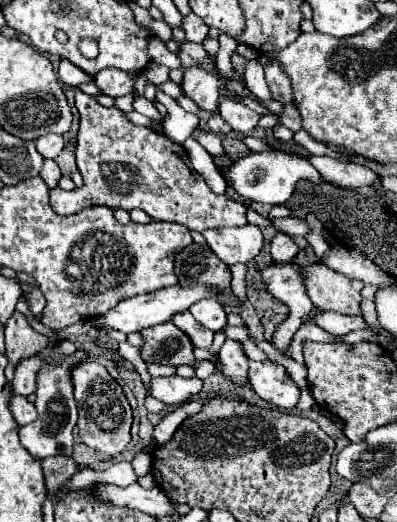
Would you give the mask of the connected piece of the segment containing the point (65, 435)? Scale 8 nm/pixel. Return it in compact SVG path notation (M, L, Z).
M77 351L67 361L47 365L39 371L37 379L37 419L31 425L25 425L19 429L21 445L35 457L45 459L51 455L71 455L73 453L73 429L77 425L77 405L73 399L73 387L71 387L71 369L79 365L85 359L83 351Z

